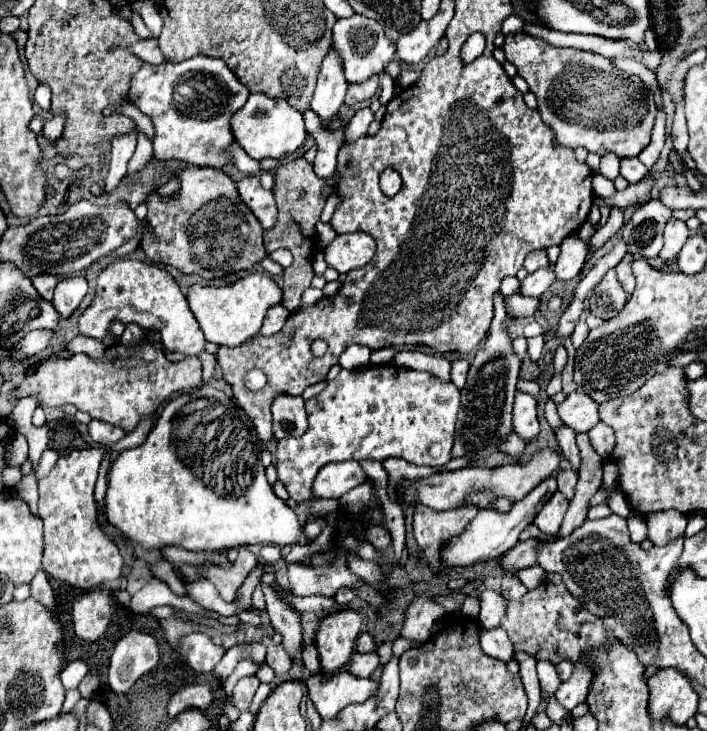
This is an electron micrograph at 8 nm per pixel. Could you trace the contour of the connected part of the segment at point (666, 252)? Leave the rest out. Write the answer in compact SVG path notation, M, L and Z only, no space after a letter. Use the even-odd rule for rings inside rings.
M671 218L665 226L663 238L665 238L665 244L663 244L663 250L659 252L659 258L673 260L673 258L677 258L677 254L683 248L685 240L689 238L689 230L687 230L685 222L679 222L679 220Z

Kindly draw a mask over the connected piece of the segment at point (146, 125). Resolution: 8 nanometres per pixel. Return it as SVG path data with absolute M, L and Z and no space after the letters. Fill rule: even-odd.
M127 104L127 106L121 106L121 112L125 114L125 116L129 116L135 124L137 124L137 128L149 138L149 140L153 140L153 136L155 136L155 130L153 130L153 122L149 120L149 116L145 116L139 108L135 108L133 104Z

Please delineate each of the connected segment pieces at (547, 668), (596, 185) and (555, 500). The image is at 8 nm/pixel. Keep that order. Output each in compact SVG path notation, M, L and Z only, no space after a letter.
M547 660L537 662L537 674L539 674L539 684L541 684L541 702L538 706L537 713L544 712L549 704L549 698L557 692L561 678L555 672L555 666Z
M595 174L595 178L593 178L593 190L595 190L597 196L603 196L603 198L613 198L617 194L613 182L607 180L607 178L603 178L601 174Z
M557 490L549 498L549 502L543 506L543 510L535 516L537 528L541 532L545 532L547 536L555 536L557 530L559 530L559 526L561 526L561 522L563 522L565 512L567 512L567 504L569 504L569 500Z

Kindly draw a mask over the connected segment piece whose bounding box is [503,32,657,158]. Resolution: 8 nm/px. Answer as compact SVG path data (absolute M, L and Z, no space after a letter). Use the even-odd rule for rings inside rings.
M525 32L509 34L505 38L503 52L507 60L517 66L519 76L529 84L531 92L537 96L539 102L537 108L541 112L541 118L555 130L555 138L561 146L569 146L569 148L583 146L599 156L607 152L615 152L619 158L625 158L625 156L637 156L649 144L657 116L657 104L653 92L647 90L639 82L639 78L619 70L609 58L577 48L555 48L545 40L539 40Z

